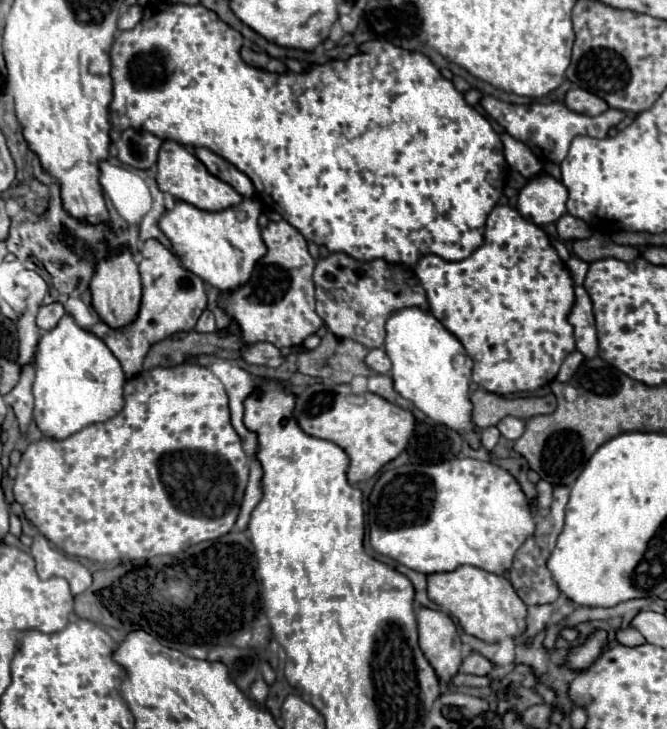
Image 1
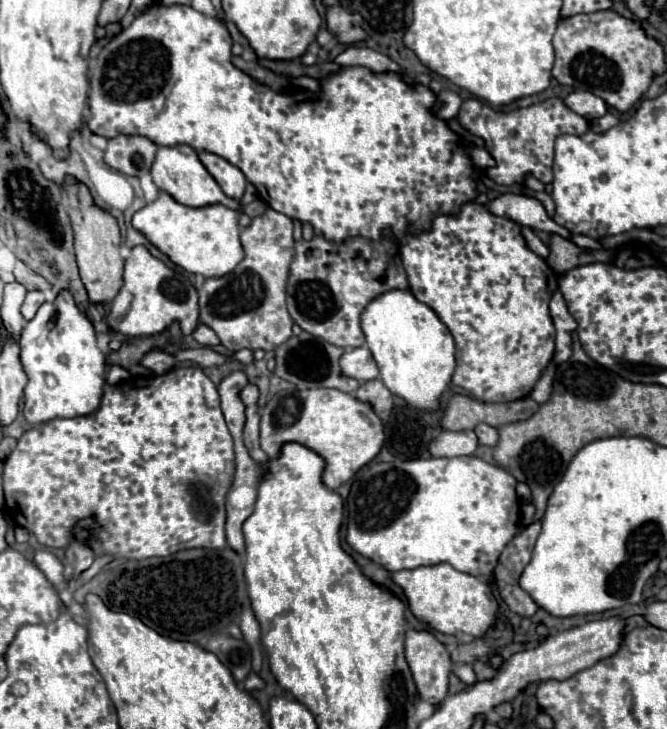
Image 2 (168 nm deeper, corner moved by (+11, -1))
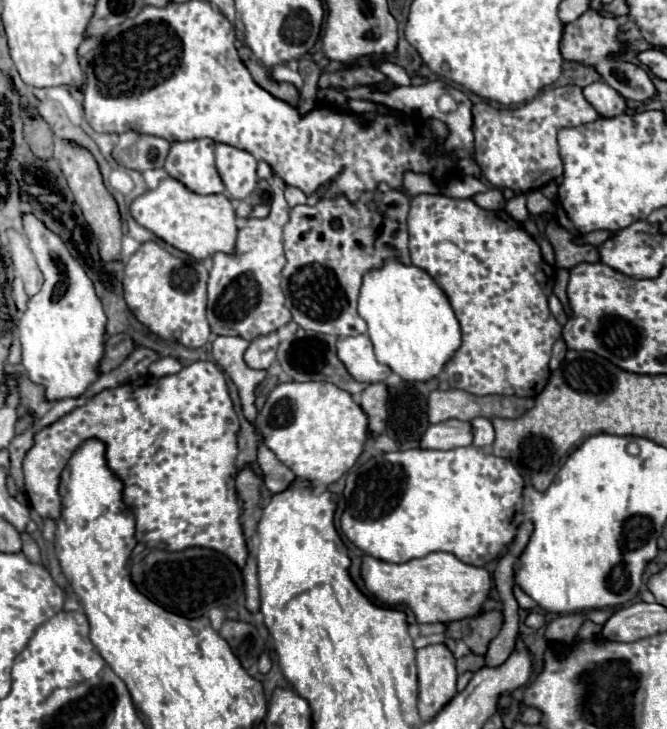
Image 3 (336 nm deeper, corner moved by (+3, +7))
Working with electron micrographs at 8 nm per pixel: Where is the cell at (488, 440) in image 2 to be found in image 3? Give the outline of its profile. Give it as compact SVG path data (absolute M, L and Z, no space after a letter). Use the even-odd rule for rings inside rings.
M474 418L470 424L472 424L472 430L474 430L472 446L488 448L494 442L494 428L492 428L490 420L488 418Z

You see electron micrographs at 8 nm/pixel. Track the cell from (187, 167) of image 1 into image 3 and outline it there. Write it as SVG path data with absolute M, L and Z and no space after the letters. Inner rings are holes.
M210 138L174 142L164 170L196 194L224 192L224 184L214 164L214 140Z

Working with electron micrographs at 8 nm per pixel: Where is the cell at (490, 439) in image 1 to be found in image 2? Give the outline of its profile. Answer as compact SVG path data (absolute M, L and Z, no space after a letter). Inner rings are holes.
M462 430L462 432L440 432L434 442L430 444L432 456L470 456L478 448L476 432L474 430Z

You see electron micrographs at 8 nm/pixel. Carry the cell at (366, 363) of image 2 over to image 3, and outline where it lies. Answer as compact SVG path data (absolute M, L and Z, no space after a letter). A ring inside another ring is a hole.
M368 334L338 338L336 350L338 350L338 358L342 360L348 374L356 382L366 382L366 384L384 382L392 372L386 364L380 364L376 360Z

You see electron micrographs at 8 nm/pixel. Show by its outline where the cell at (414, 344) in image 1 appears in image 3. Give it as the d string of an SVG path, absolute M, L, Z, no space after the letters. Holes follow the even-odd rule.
M388 258L380 268L364 274L358 314L368 324L376 360L410 382L424 382L438 376L462 342L460 324L440 286L422 268L402 264L396 258Z

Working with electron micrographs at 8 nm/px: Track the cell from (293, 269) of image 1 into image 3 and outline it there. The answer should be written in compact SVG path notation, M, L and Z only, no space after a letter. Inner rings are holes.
M276 174L271 177L268 182L278 186L278 190L272 195L270 216L262 220L246 220L238 232L234 252L214 254L214 266L208 280L208 324L214 336L240 336L250 342L256 336L274 332L292 320L280 290L280 272L286 264L282 250L282 228L288 222L290 206L284 198L286 184Z

